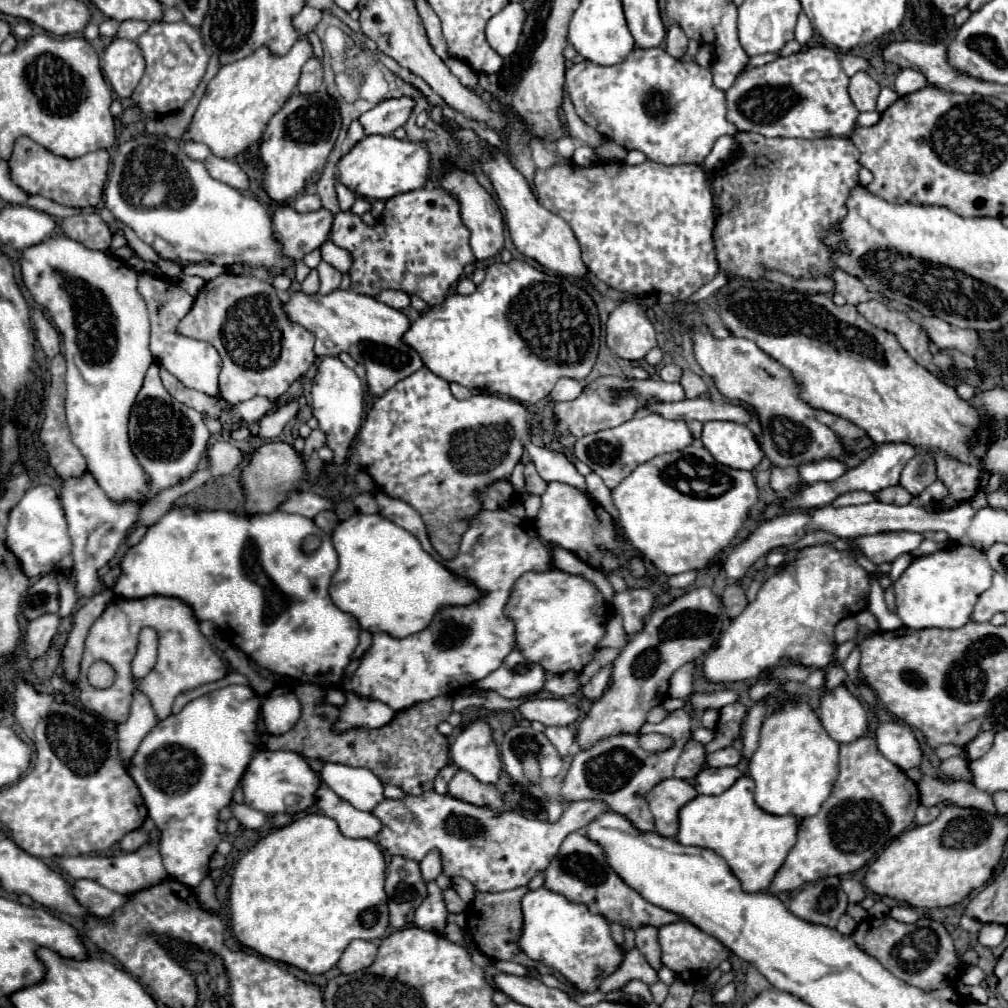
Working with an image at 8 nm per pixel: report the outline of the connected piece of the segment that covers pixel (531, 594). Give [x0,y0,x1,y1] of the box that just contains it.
[506,568,612,674]

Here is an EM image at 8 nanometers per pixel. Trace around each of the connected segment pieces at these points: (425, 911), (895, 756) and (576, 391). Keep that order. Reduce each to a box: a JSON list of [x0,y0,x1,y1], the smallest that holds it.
[[414,882,448,932],[874,722,922,770],[550,378,584,402]]

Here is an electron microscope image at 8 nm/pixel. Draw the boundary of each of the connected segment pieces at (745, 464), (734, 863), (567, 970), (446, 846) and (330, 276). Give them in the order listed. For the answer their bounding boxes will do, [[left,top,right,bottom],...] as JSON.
[[700,422,764,470],[676,774,798,892],[518,888,624,992],[372,790,606,892],[316,262,342,294]]

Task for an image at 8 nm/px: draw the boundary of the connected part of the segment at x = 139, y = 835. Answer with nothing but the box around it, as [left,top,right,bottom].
[120,828,148,852]

